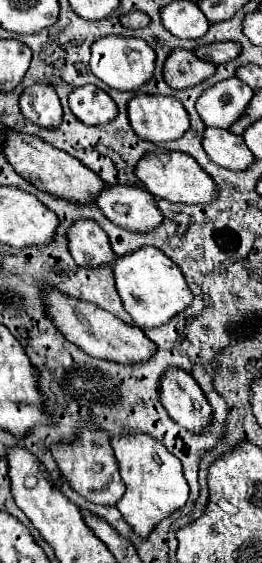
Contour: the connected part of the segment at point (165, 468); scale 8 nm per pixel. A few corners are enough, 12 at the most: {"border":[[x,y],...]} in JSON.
{"border":[[145,435],[115,437],[127,489],[117,503],[135,535],[181,509],[181,463]]}

